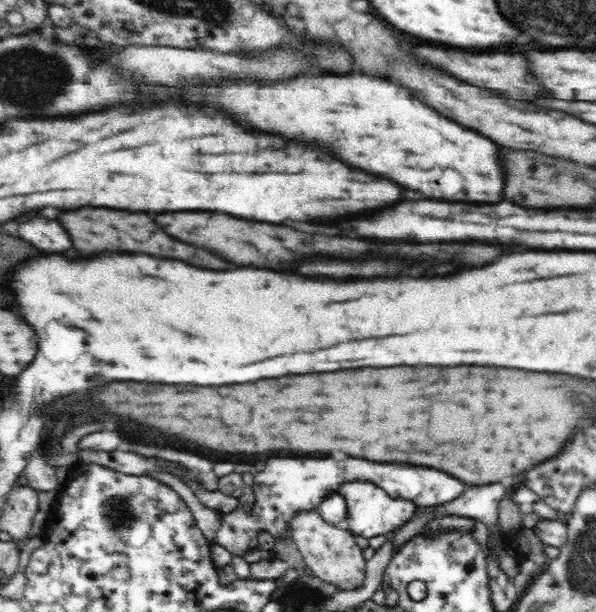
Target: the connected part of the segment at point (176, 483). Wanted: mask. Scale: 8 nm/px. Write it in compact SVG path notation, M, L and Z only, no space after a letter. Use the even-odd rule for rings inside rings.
M145 472L143 475L152 478L160 478L160 483L168 485L184 500L190 513L194 516L196 525L200 528L200 531L204 534L204 537L208 542L214 542L216 538L216 532L220 528L219 513L214 509L211 509L203 505L190 487L183 482L180 478L172 475L168 472Z

